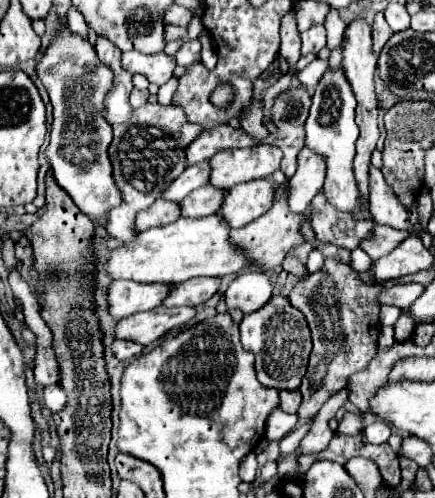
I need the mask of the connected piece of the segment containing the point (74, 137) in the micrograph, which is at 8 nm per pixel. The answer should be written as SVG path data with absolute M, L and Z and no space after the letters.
M60 30L44 58L38 62L38 76L54 106L52 140L46 148L54 178L92 222L104 226L108 210L120 204L120 190L114 184L112 164L106 152L112 142L112 126L104 120L102 104L112 88L114 74L100 64L94 46L88 40L82 40L70 30Z

